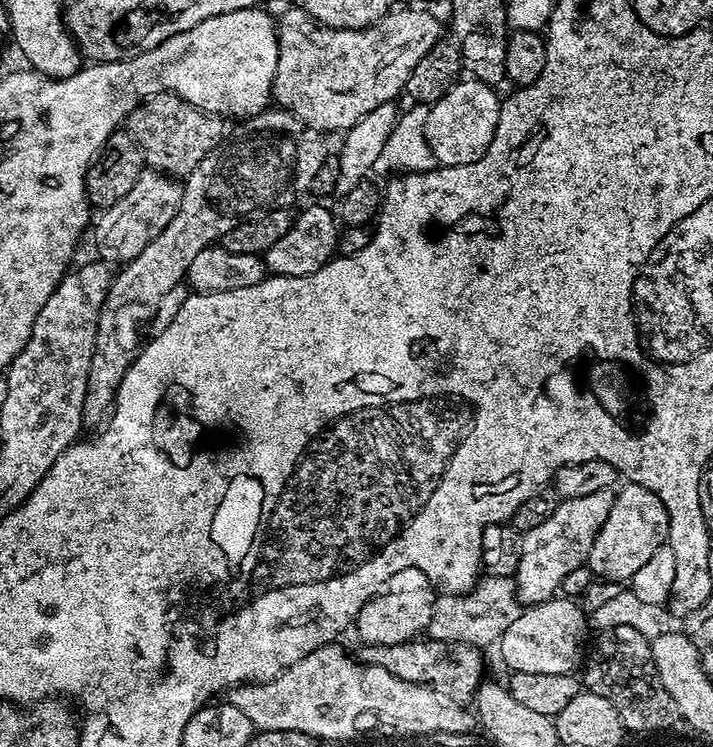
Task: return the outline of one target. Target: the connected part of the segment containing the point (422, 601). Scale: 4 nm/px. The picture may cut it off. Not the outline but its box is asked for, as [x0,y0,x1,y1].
[354,568,438,644]

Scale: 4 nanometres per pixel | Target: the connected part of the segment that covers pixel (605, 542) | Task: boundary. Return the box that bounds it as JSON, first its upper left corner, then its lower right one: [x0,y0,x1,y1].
[586,482,670,581]

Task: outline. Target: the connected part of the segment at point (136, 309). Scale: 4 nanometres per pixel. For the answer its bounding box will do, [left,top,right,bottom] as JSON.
[85,111,326,426]

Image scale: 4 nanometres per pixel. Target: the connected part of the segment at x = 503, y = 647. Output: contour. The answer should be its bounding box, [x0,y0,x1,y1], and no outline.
[498,596,588,674]

